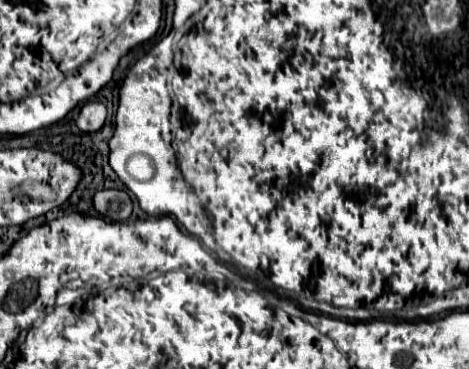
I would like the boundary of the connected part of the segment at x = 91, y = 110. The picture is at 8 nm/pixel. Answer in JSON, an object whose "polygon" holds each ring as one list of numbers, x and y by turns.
{"polygon":[[87,102,79,112,77,126,81,132,97,132,105,124,105,116,107,108,101,102]]}

